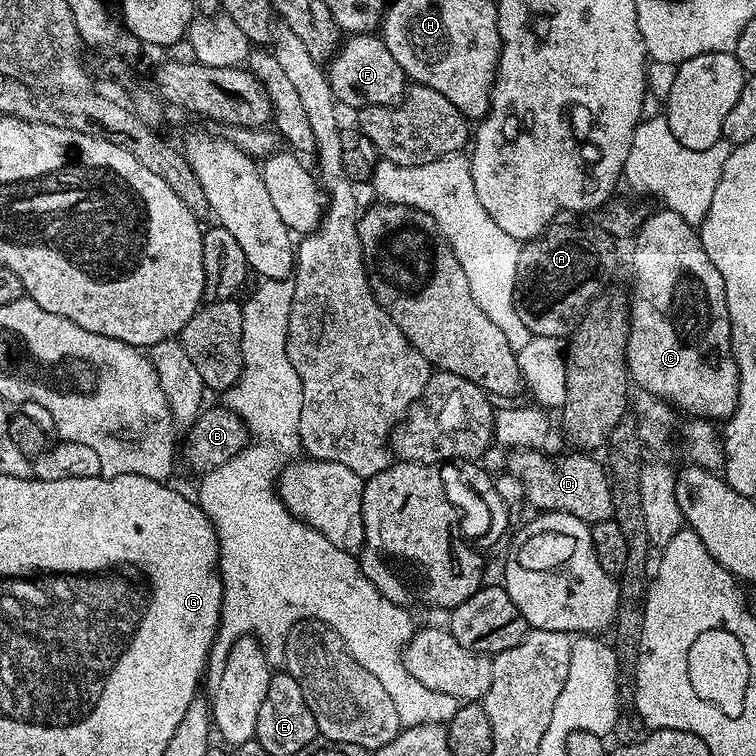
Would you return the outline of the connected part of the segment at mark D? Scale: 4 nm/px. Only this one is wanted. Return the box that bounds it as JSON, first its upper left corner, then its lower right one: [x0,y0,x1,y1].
[507,448,613,526]

